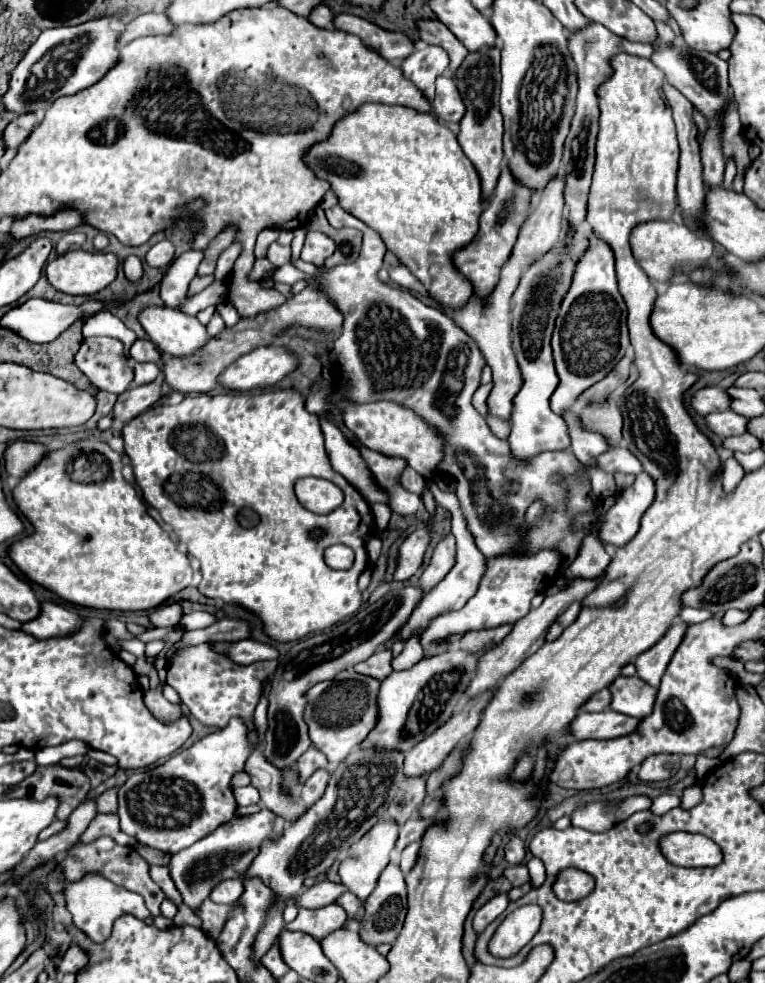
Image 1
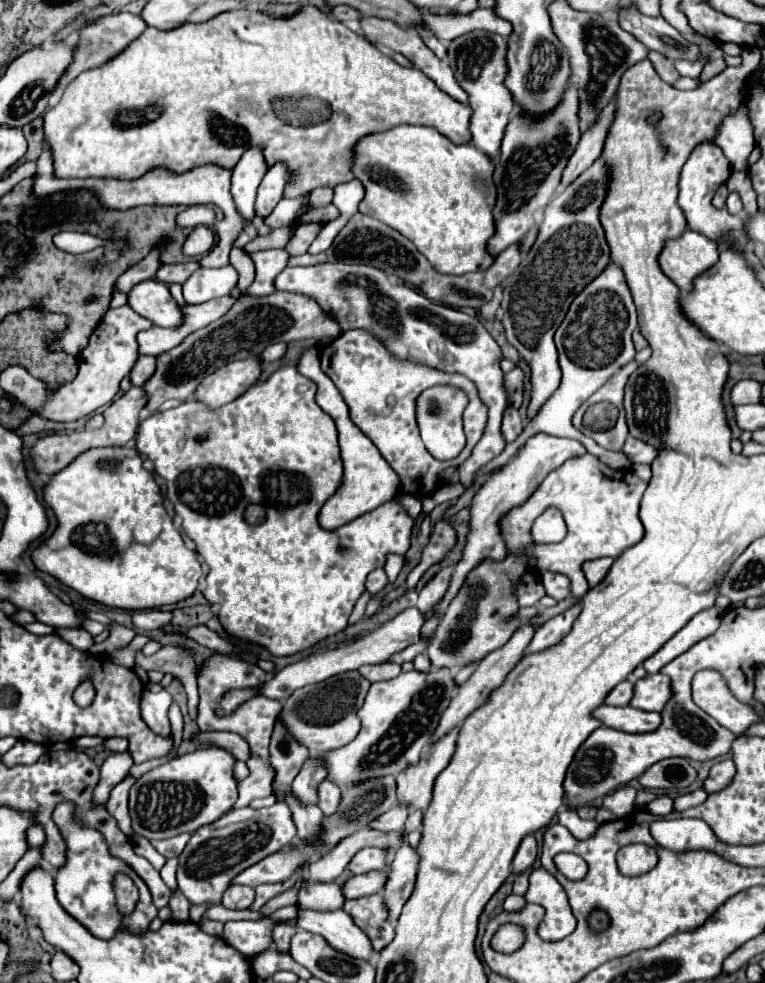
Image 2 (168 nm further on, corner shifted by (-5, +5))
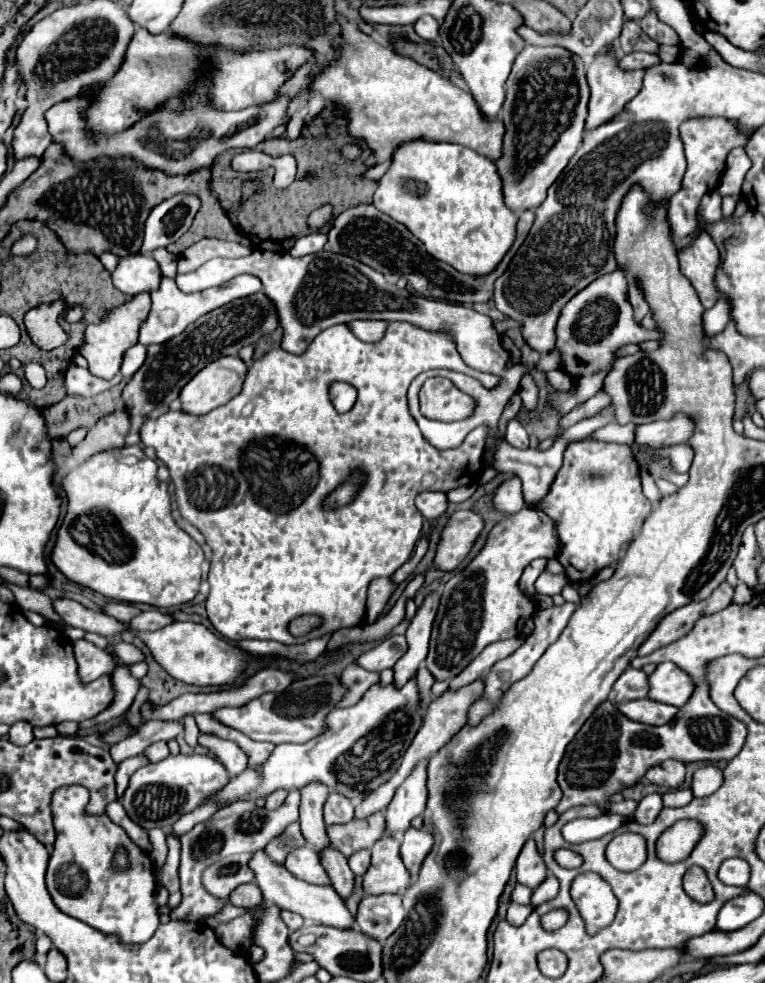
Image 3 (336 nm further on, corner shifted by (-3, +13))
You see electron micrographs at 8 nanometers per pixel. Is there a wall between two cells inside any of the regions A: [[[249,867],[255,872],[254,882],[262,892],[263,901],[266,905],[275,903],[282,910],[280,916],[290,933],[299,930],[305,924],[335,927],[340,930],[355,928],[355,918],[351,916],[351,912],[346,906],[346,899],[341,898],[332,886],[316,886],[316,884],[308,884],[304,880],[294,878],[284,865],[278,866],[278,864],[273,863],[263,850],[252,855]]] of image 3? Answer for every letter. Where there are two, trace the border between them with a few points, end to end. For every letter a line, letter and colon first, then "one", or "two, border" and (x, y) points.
A: two, border (282, 911), (287, 909), (296, 913), (305, 923)

